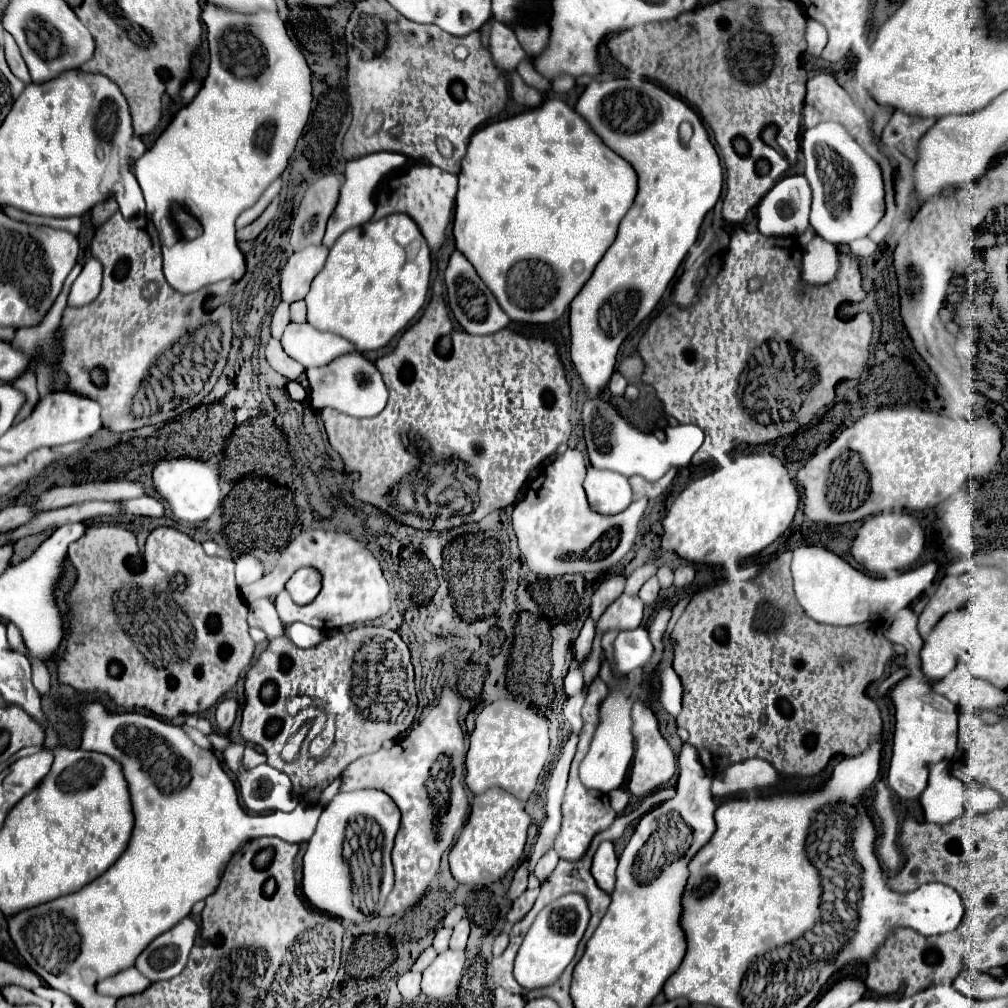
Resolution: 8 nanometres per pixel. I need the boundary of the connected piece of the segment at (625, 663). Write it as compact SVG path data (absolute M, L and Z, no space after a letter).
M645 628L619 632L613 644L613 664L617 674L627 674L637 666L645 666L651 658L653 646Z

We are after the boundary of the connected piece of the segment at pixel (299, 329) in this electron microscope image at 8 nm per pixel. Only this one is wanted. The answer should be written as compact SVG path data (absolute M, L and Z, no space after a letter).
M289 324L281 338L281 344L285 352L305 368L325 366L337 356L357 352L357 348L349 344L349 340L331 332L321 332L311 324Z

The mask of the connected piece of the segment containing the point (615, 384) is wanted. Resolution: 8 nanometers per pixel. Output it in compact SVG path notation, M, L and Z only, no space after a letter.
M615 370L613 376L611 376L611 382L609 382L609 390L611 390L611 396L623 396L625 392L625 386L627 386L627 380Z

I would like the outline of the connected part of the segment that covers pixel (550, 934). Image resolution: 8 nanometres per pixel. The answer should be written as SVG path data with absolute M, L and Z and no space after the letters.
M569 892L557 900L553 900L549 906L545 906L533 926L529 928L519 954L515 958L515 978L521 986L525 986L527 990L535 990L535 988L545 988L549 984L553 984L563 970L569 966L569 962L573 960L575 952L577 952L577 944L581 942L585 928L589 924L591 912L589 912L589 904L585 900L585 896Z

